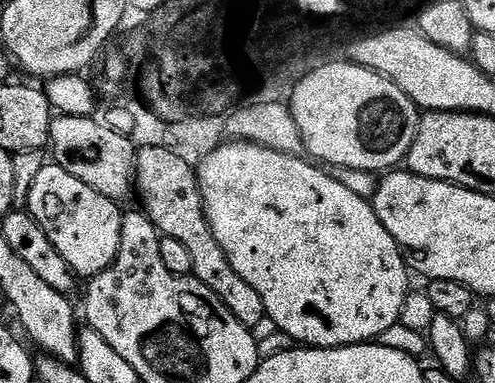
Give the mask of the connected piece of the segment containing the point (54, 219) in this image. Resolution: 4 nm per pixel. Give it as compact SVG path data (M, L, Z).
M56 161L46 162L39 175L31 186L31 193L27 210L35 217L35 221L51 237L51 245L59 249L63 261L78 277L92 277L103 273L117 259L119 245L121 244L121 230L123 229L123 211L114 200L109 199L103 193L91 189L91 185L81 181L72 173L67 173Z

